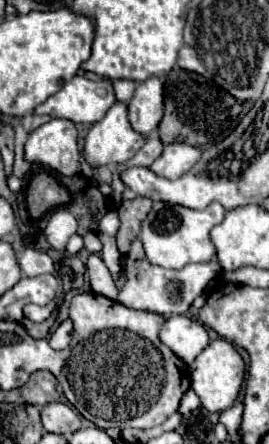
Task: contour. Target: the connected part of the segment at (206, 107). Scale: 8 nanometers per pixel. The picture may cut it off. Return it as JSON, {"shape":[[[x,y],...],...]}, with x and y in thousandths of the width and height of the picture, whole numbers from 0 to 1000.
{"shape":[[[654,149],[610,176],[610,194],[610,266],[587,284],[602,324],[691,320],[714,329],[758,329],[773,320],[796,324],[833,315],[870,293],[877,261],[900,252],[900,234],[796,185],[773,185],[758,171]]]}

